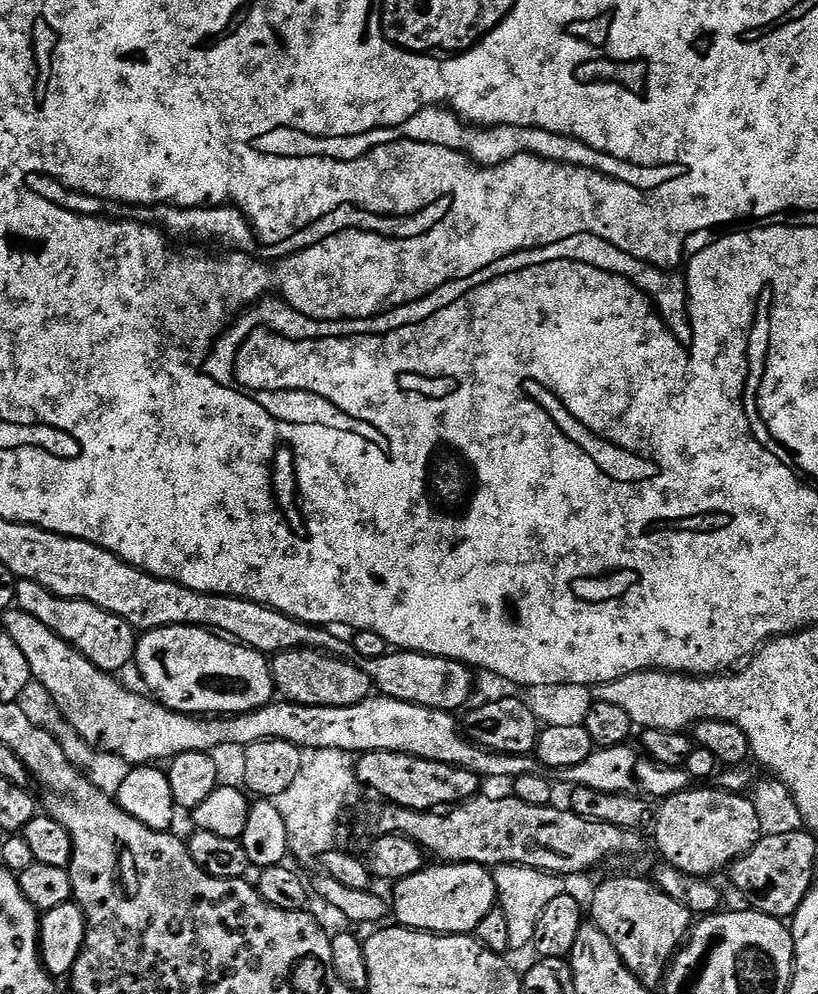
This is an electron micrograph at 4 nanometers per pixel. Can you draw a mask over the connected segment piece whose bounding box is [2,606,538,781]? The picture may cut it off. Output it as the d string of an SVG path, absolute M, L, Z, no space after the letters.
M20 607L9 608L7 612L3 613L2 620L4 620L3 632L10 634L10 638L14 638L14 646L18 646L18 650L22 650L22 655L26 657L26 662L32 671L33 681L41 683L50 692L50 697L54 698L58 710L65 716L65 722L69 723L90 747L99 749L101 752L113 752L120 755L130 766L152 766L157 762L171 762L178 754L186 754L187 752L212 754L217 751L215 748L224 748L227 744L247 746L263 740L281 740L295 744L301 750L337 748L353 754L401 752L434 762L446 762L455 768L465 768L481 778L493 776L496 780L506 779L505 781L509 778L525 776L537 771L538 768L537 761L531 755L511 756L505 752L491 752L489 748L479 748L464 735L461 721L453 713L402 702L379 694L358 702L354 706L342 706L341 708L273 702L255 708L252 712L224 714L219 718L197 718L192 714L175 712L173 708L167 708L165 704L161 704L155 698L149 698L147 695L144 695L145 697L139 696L138 693L123 688L116 681L119 679L115 675L94 666L94 662L87 660L74 646L70 646L62 638L58 638L58 634L54 634L54 630L50 630L50 626L42 626L42 622L38 622L38 618L26 614Z

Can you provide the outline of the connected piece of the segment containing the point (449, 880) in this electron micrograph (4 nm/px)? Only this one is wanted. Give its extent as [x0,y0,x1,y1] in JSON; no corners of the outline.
[390,862,498,934]

